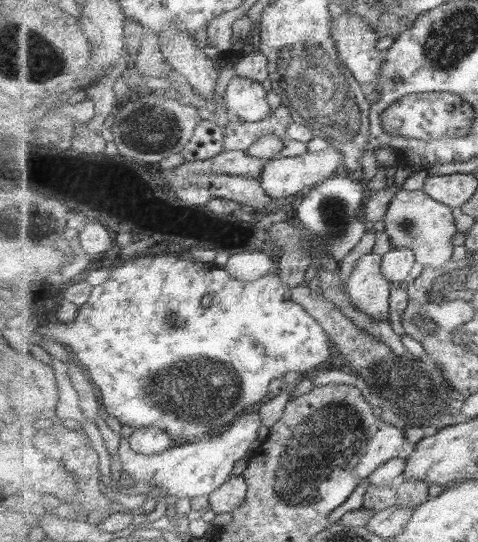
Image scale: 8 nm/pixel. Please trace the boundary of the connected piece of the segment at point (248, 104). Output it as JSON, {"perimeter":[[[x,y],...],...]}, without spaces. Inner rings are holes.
{"perimeter":[[[234,74],[225,89],[224,102],[231,115],[236,115],[249,122],[257,122],[265,120],[272,113],[272,111],[270,111],[270,103],[266,101],[266,95],[268,95],[268,93],[259,81]]]}

